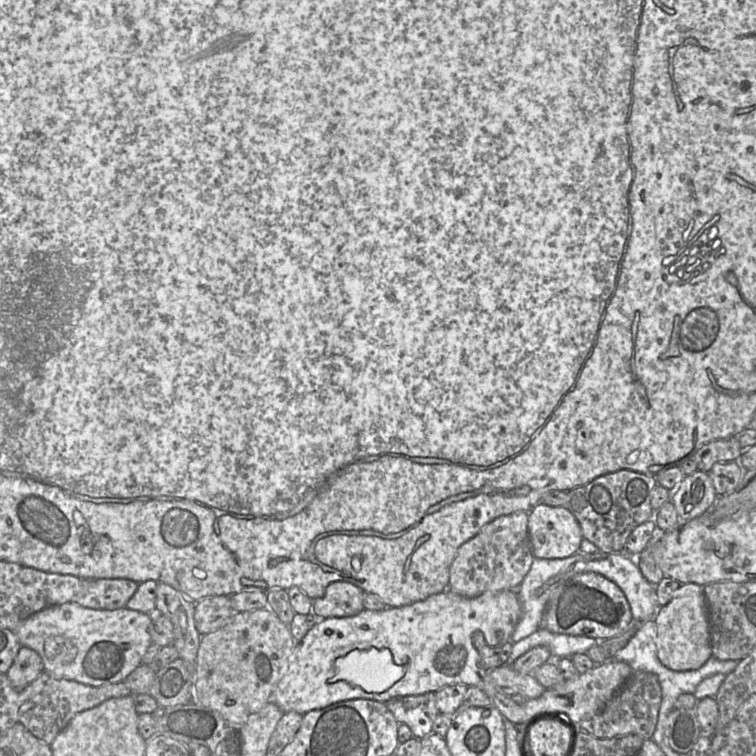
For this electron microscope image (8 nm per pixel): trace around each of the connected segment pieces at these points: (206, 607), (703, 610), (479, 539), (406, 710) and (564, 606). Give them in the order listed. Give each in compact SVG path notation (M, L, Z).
M229 596L207 597L195 603L194 620L199 634L206 635L224 625L234 614Z
M695 583L681 584L669 603L659 607L654 621L656 654L661 664L668 669L695 670L712 657L709 609L704 586Z
M528 512L500 516L459 547L450 566L447 590L467 598L487 592L517 590L534 558L528 535Z
M435 692L394 697L385 704L398 723L409 726L413 737L422 739L433 733L433 722L440 714Z
M584 572L563 578L553 587L542 613L540 628L603 641L621 634L631 622L629 602L621 588L599 573Z

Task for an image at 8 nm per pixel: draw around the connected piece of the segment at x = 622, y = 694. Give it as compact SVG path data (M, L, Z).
M633 671L623 685L606 703L601 712L582 720L578 727L600 739L610 739L628 734L639 735L643 740L652 739L658 721L662 691L656 674Z

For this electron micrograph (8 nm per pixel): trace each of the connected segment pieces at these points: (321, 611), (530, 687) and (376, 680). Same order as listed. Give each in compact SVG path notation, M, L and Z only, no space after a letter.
M343 581L330 583L324 594L312 601L312 613L317 619L350 617L364 610L362 590Z
M510 665L489 670L489 675L502 692L507 695L519 693L528 699L537 698L546 690L531 674L521 674Z
M387 648L354 649L335 659L333 666L335 675L329 682L343 680L369 693L385 691L405 674Z

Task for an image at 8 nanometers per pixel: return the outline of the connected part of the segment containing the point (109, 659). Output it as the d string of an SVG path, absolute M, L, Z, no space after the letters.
M65 603L47 607L27 618L14 631L22 646L35 650L44 664L44 671L57 679L73 680L98 687L124 681L141 663L152 644L153 615L128 609L102 610Z

